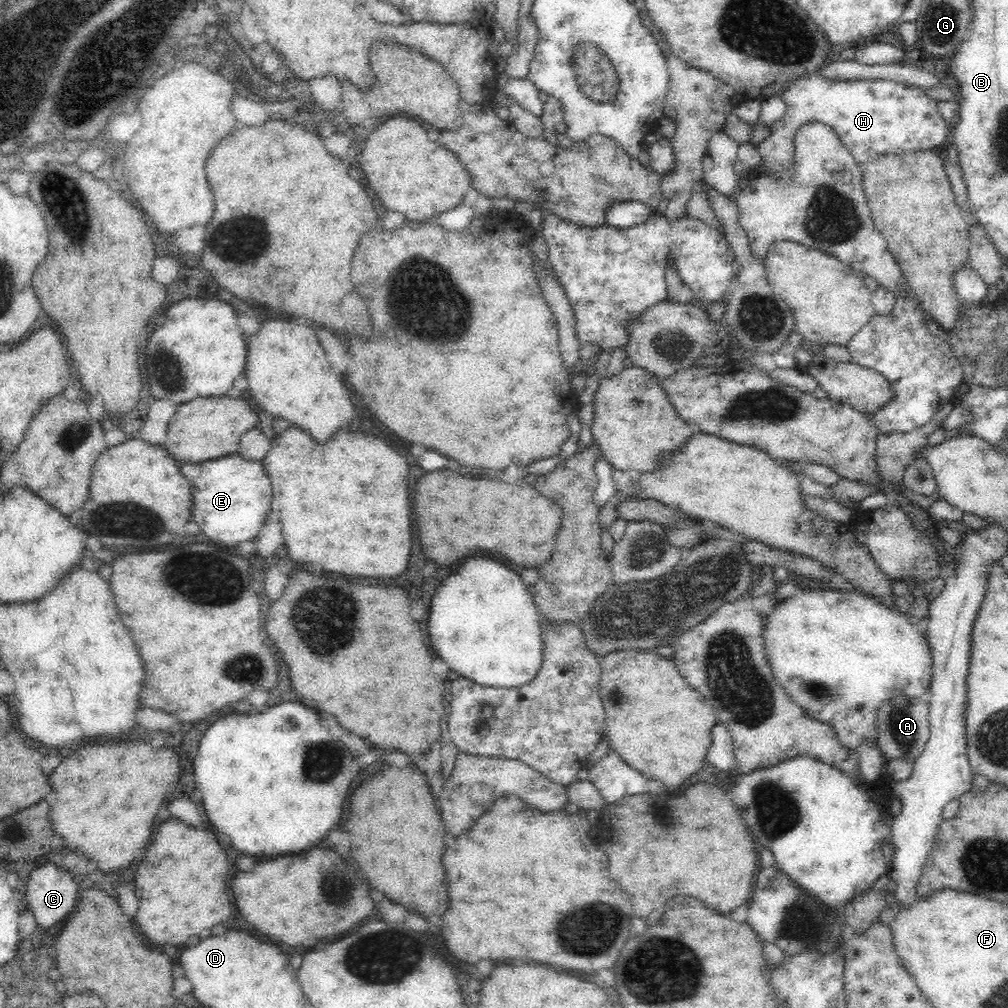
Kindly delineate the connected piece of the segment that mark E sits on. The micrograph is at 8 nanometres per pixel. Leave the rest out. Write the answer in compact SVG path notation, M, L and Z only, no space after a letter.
M238 454L224 456L220 460L208 460L200 466L202 474L192 488L190 518L210 540L226 546L238 546L241 542L256 538L272 502L272 484L264 472L264 466L254 460L244 460Z

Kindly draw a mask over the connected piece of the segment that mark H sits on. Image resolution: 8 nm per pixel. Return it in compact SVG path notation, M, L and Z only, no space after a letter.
M811 74L794 80L784 90L781 97L787 104L784 116L773 123L771 133L764 142L757 143L757 151L760 155L759 174L774 177L774 179L789 179L795 169L794 138L796 132L804 124L819 122L828 125L844 143L844 147L852 152L858 166L874 160L878 155L886 152L904 152L930 150L936 148L948 138L948 124L941 117L938 101L928 96L927 91L909 84L892 82L874 78L872 80L840 80L838 78L824 78L821 74Z

